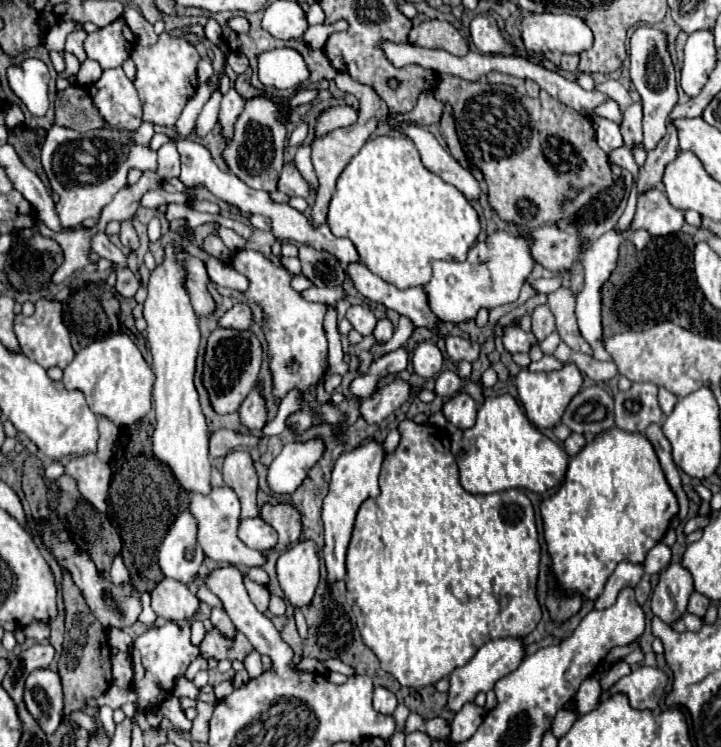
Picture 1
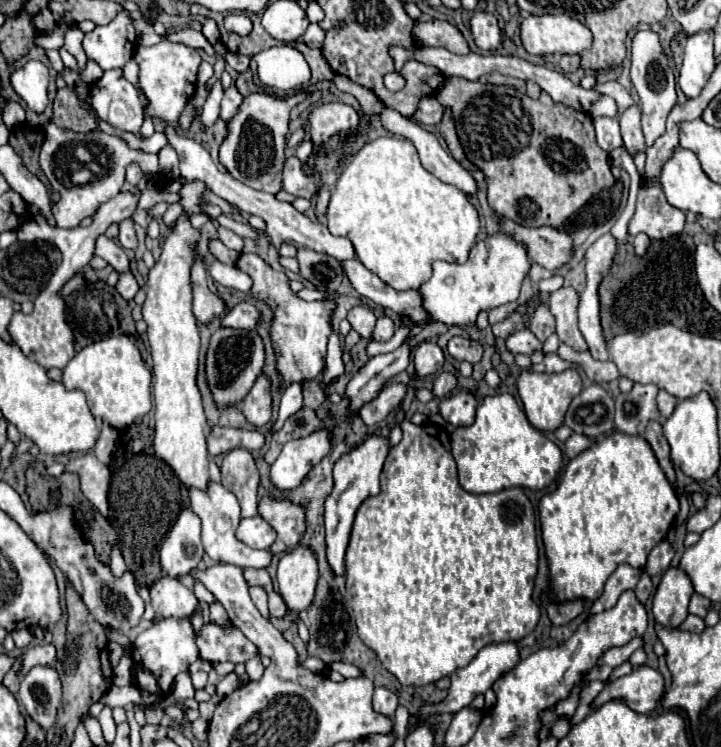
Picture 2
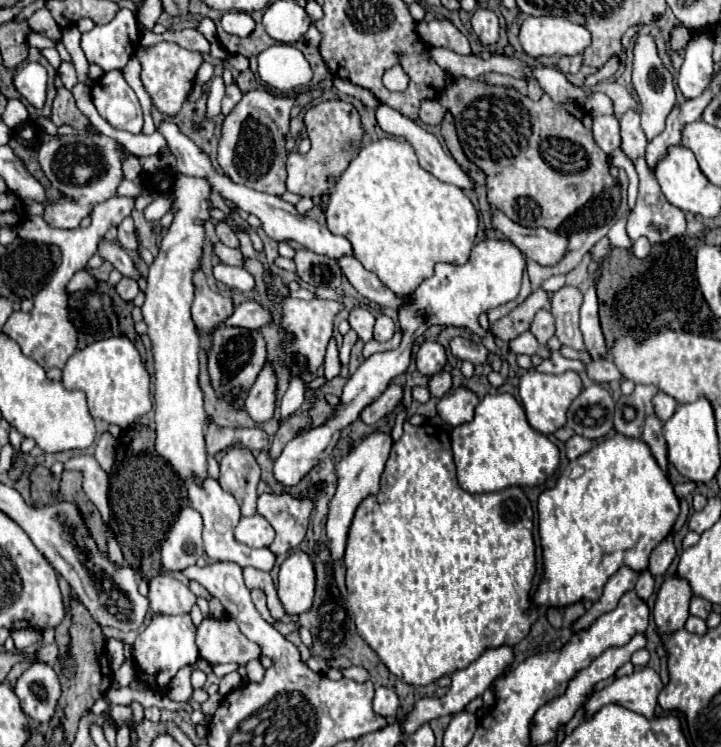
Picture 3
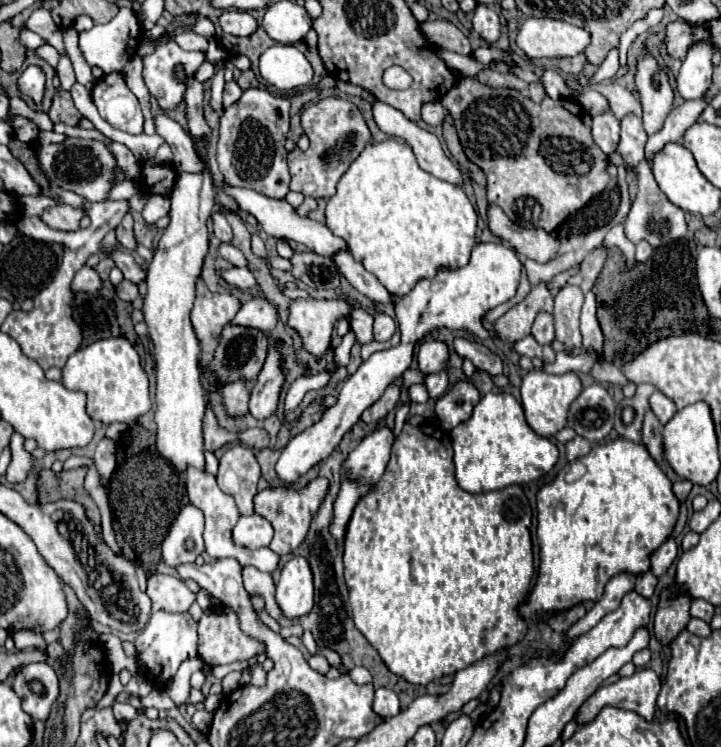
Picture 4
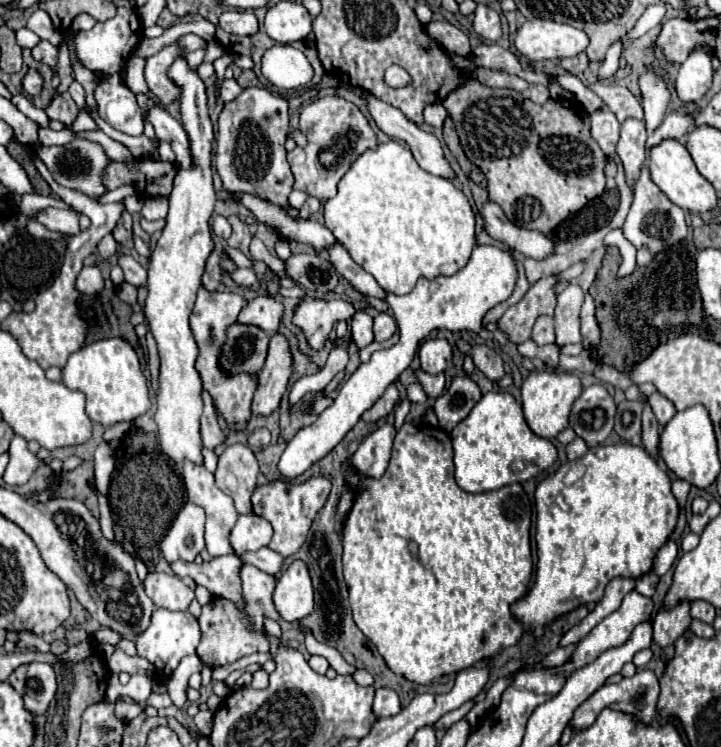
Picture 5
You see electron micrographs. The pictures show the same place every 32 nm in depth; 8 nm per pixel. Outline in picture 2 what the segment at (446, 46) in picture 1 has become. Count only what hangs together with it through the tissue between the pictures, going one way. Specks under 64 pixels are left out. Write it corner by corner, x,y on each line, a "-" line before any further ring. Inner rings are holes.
428,20
420,22
412,30
412,38
420,46
442,46
454,54
468,54
468,42
456,26
446,20

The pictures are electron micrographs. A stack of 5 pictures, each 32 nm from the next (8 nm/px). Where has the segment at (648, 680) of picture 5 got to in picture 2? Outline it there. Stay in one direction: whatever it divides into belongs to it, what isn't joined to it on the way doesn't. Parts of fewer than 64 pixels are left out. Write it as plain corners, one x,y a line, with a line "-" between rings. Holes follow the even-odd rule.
640,666
632,674
622,676
616,682
608,684
596,696
594,708
606,704
608,700
622,698
632,710
642,714
652,714
662,694
664,694
664,676
650,666

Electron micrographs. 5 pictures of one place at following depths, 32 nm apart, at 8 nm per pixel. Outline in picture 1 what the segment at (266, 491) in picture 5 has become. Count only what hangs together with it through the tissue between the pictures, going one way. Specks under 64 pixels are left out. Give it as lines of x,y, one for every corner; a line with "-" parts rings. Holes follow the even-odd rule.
264,504
262,508
262,518
266,524
270,524
274,530
278,530
278,544
276,550
282,550
290,544
296,544
300,540
302,534
302,522
300,522
300,514
288,506
288,504

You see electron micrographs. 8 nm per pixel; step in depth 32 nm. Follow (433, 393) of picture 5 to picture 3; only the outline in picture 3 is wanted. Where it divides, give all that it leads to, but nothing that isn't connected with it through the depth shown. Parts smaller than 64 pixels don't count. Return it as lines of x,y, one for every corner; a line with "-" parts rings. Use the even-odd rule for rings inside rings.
440,372
440,374
430,378
430,394
436,398
442,398
444,394
448,394
450,388
452,388
450,372

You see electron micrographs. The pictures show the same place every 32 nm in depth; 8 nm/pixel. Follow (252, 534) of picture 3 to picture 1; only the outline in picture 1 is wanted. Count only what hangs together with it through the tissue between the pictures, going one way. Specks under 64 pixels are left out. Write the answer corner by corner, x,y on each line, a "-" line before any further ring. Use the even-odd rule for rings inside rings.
250,518
250,520
244,520
238,528
238,538
248,546
248,548
254,548
254,550
260,550
260,552
266,552
270,548
276,546
276,540
278,540
278,534
272,526
268,526
262,518

